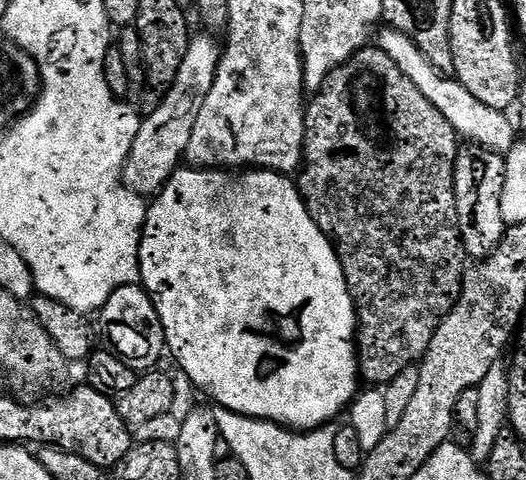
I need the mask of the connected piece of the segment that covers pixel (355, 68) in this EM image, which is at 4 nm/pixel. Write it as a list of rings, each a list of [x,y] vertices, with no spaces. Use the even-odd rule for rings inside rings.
[[[378,47],[358,49],[346,63],[327,76],[325,83],[321,88],[314,90],[312,97],[315,98],[306,102],[303,115],[303,156],[306,164],[302,166],[297,177],[299,193],[309,215],[331,240],[339,262],[343,264],[343,274],[357,314],[357,356],[362,380],[375,387],[384,387],[400,375],[401,371],[422,361],[437,327],[449,315],[449,311],[453,311],[463,290],[465,254],[463,240],[459,234],[455,202],[455,160],[461,148],[461,141],[449,119],[445,119],[445,115],[441,115],[441,111],[437,111],[437,107],[433,107],[433,103],[429,103],[429,99],[425,99],[421,91],[417,91],[417,86],[405,76],[405,71],[401,71],[401,67],[397,67],[397,63],[393,63],[393,59],[389,59],[389,55],[385,55],[385,51]]]

